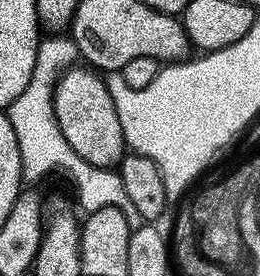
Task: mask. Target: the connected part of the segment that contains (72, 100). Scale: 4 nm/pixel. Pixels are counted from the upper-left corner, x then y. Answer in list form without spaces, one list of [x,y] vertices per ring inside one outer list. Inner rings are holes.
[[[91,67],[67,69],[58,79],[54,91],[54,115],[66,143],[86,163],[99,169],[116,169],[126,156],[122,123],[118,123],[118,111],[114,111],[114,99],[106,87],[104,77]]]

